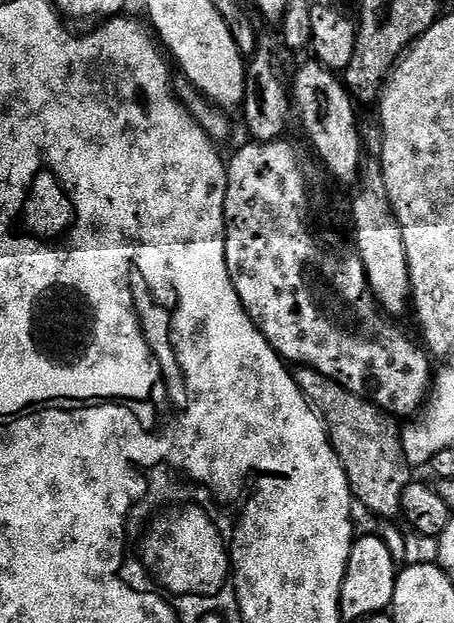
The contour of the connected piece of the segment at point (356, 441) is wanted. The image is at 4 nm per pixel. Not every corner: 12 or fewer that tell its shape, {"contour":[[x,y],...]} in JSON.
{"contour":[[315,370],[300,392],[326,423],[350,492],[382,520],[412,480],[399,423]]}

